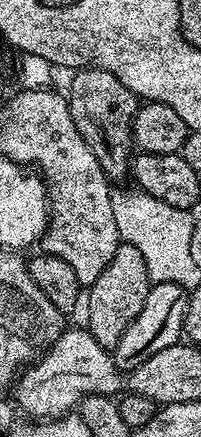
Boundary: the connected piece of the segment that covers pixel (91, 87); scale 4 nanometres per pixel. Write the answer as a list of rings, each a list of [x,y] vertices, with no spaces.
[[[79,69],[72,77],[67,100],[71,119],[75,119],[75,127],[79,127],[83,143],[91,147],[91,152],[95,154],[95,159],[99,159],[99,167],[103,167],[106,177],[116,179],[124,173],[126,176],[131,169],[131,152],[129,153],[130,146],[127,144],[131,137],[130,122],[139,108],[138,97],[127,87],[123,87],[123,83],[119,83],[119,79],[115,79],[111,71]]]

